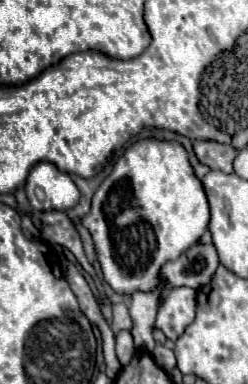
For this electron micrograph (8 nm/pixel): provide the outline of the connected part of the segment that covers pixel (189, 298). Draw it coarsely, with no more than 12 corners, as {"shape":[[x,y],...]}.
{"shape":[[173,288],[153,328],[177,340],[195,320],[195,290]]}

